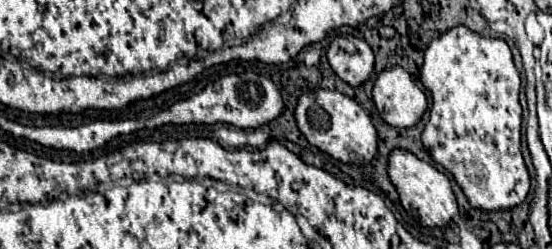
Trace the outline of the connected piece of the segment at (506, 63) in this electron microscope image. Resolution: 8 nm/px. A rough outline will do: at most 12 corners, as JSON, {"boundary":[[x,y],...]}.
{"boundary":[[456,26],[424,52],[422,144],[468,202],[524,202],[520,72]]}

